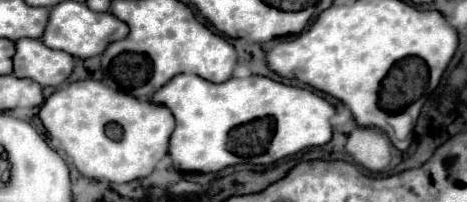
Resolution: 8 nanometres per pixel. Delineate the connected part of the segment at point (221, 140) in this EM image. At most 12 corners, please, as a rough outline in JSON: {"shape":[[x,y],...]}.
{"shape":[[175,75],[179,171],[269,165],[333,137],[335,107],[261,75]]}

